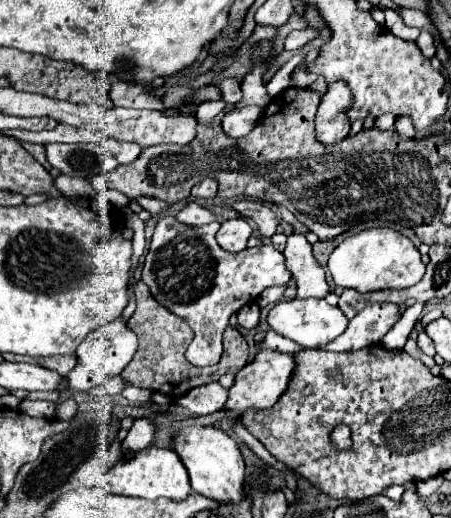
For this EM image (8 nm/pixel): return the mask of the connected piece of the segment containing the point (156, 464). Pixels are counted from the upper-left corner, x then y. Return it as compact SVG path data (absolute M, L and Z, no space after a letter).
M148 446L136 454L128 454L120 462L116 462L108 472L108 484L110 492L122 494L122 496L140 496L140 498L172 498L172 500L184 500L190 494L190 480L184 464L170 448L158 448Z

